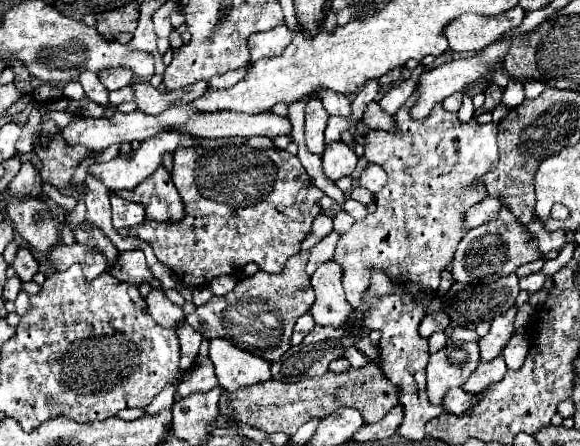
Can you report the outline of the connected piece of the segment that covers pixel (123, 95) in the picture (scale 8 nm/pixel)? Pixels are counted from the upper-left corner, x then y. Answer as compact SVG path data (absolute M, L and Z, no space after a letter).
M125 85L125 87L119 89L119 91L110 92L109 102L112 104L112 101L135 101L135 95L133 95L131 89L133 89L131 85Z

